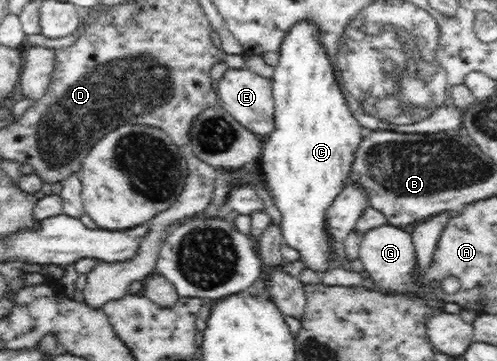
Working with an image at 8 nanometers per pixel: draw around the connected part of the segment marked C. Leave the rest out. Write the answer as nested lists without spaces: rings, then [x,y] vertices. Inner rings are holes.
[[[300,19],[292,25],[287,35],[284,35],[283,43],[280,43],[280,60],[270,78],[275,101],[275,127],[266,141],[263,141],[262,157],[258,159],[262,159],[266,189],[270,189],[270,195],[274,197],[274,203],[278,205],[282,215],[281,234],[286,239],[285,244],[300,251],[300,257],[308,269],[322,273],[330,270],[332,259],[331,239],[328,238],[327,227],[324,227],[327,210],[347,182],[352,157],[362,141],[362,126],[352,116],[346,104],[346,98],[336,82],[330,57],[325,53],[319,35],[319,25],[313,19]]]

